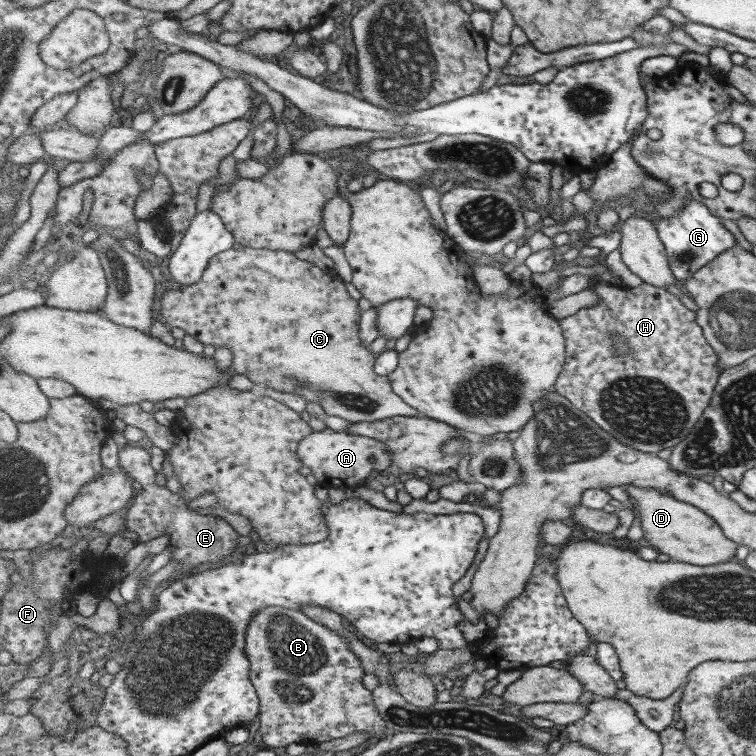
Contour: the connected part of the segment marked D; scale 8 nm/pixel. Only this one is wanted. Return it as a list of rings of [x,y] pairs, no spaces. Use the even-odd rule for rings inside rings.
[[[628,486],[625,492],[633,505],[632,513],[638,518],[643,532],[642,542],[658,553],[667,554],[670,560],[704,567],[713,563],[735,560],[735,544],[723,536],[719,525],[692,504],[675,500],[667,494],[659,494],[655,488]]]

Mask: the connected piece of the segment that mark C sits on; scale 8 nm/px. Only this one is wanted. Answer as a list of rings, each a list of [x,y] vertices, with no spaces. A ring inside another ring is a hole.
[[[242,247],[241,250],[229,250],[216,255],[201,281],[193,286],[180,286],[177,290],[166,290],[161,292],[162,299],[158,303],[160,318],[168,327],[181,328],[185,334],[189,334],[198,338],[203,344],[206,344],[209,351],[214,351],[221,346],[227,346],[233,353],[232,370],[239,374],[247,376],[250,381],[255,384],[263,384],[269,388],[279,390],[281,392],[289,392],[298,394],[308,402],[316,402],[319,404],[327,415],[339,416],[351,423],[356,422],[375,422],[385,419],[414,417],[419,414],[419,410],[408,402],[405,402],[392,387],[392,381],[388,376],[381,375],[376,372],[376,361],[378,354],[373,354],[367,345],[363,344],[363,340],[357,337],[361,334],[361,310],[359,310],[359,302],[355,298],[349,296],[344,282],[336,276],[331,270],[321,270],[305,260],[299,260],[295,254],[286,251],[273,251],[270,249],[255,249],[250,247]]]

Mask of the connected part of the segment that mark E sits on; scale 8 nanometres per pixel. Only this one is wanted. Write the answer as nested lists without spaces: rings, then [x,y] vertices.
[[[127,443],[127,447],[119,449],[119,467],[122,467],[142,485],[142,492],[125,511],[125,528],[136,532],[140,543],[168,534],[170,544],[176,546],[171,553],[170,560],[180,562],[180,567],[170,577],[170,581],[166,581],[166,586],[193,574],[201,564],[221,564],[227,556],[235,552],[235,544],[239,544],[240,535],[235,532],[235,528],[227,520],[221,517],[215,518],[214,515],[199,514],[191,510],[189,504],[186,504],[187,500],[182,491],[178,490],[173,493],[169,492],[165,486],[157,485],[156,471],[151,466],[151,454],[147,449]]]

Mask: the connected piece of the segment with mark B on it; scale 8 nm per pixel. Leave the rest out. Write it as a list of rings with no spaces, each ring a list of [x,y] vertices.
[[[268,606],[258,612],[249,625],[245,652],[252,664],[250,676],[260,697],[260,732],[269,748],[289,746],[293,742],[320,743],[345,738],[357,732],[371,733],[376,739],[385,738],[389,729],[374,702],[374,692],[363,684],[364,665],[350,648],[346,636],[328,625],[321,624],[303,610],[284,606]]]

